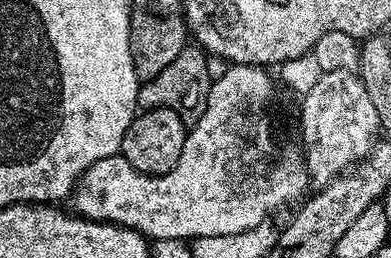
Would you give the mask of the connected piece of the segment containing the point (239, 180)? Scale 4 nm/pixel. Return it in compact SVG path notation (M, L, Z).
M234 63L225 66L223 69L225 71L221 75L219 72L213 78L204 116L185 134L182 157L178 157L178 165L174 165L174 169L170 169L170 173L165 175L144 175L141 171L136 171L134 165L130 165L130 161L126 161L126 157L122 154L117 153L110 157L102 157L102 161L96 161L94 165L90 165L90 169L86 169L84 176L76 180L76 190L70 196L71 210L84 219L93 219L99 223L113 223L119 227L129 227L149 241L159 239L191 241L202 237L226 237L230 233L244 233L246 229L254 229L259 223L265 222L269 218L268 214L271 211L276 211L279 207L286 206L287 203L292 203L291 205L299 204L305 198L306 192L304 190L309 190L310 187L308 169L304 165L301 148L297 144L296 148L292 143L283 143L276 136L275 129L272 128L272 119L268 116L268 110L272 107L272 98L275 97L276 91L272 88L272 79L268 76L269 72L263 67L255 67L245 63Z

